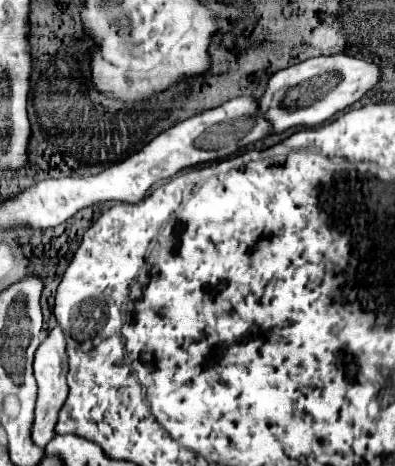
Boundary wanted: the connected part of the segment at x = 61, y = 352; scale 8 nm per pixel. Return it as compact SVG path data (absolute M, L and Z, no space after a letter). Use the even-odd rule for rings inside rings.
M53 328L49 332L49 336L41 342L41 346L35 352L33 370L35 370L35 380L37 380L39 392L37 392L35 420L33 420L33 428L31 428L31 438L39 448L45 448L47 442L55 436L57 414L61 410L61 404L67 398L67 382L65 382L65 376L67 376L67 354L65 354L65 336L63 336L61 328Z

